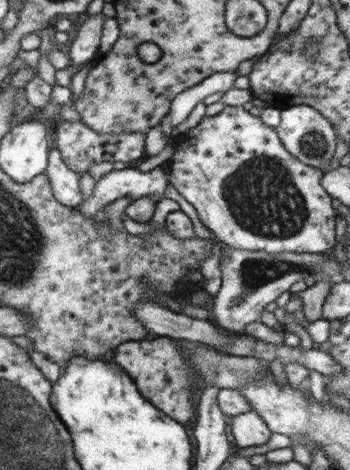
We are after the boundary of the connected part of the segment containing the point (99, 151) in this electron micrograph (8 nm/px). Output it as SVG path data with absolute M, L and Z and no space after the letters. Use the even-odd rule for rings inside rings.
M60 121L55 130L57 131L57 150L69 169L80 176L81 173L88 172L93 163L123 161L129 164L145 155L147 135L143 133L101 134L93 131L83 122L69 121Z

